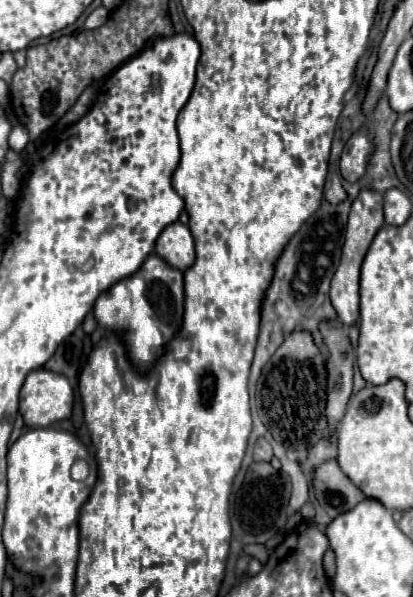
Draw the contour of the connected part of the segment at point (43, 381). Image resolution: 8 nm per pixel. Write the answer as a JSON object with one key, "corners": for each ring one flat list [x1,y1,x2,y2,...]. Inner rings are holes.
{"corners":[[32,370,20,390,20,414,28,428,44,428,72,412,72,388,62,374]]}

